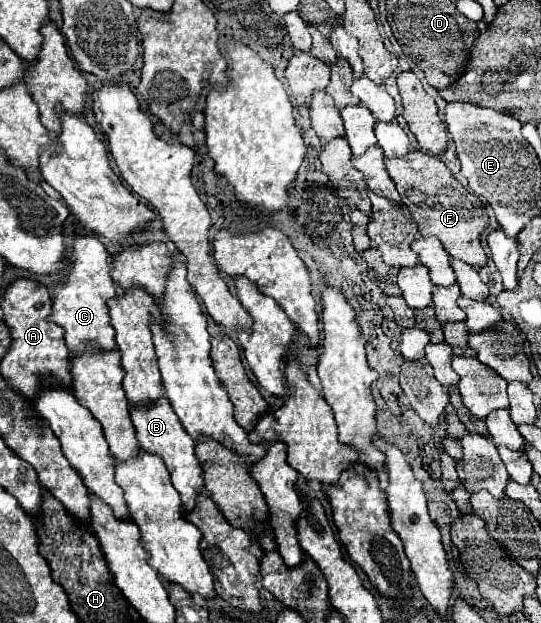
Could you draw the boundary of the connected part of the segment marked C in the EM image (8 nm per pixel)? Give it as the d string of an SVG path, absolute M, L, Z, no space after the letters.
M74 237L74 251L72 251L72 269L62 285L54 287L54 305L50 319L64 327L66 347L74 355L78 355L86 343L92 343L100 351L116 349L114 329L110 325L110 311L108 299L114 299L116 287L110 277L110 263L108 251L96 237Z

